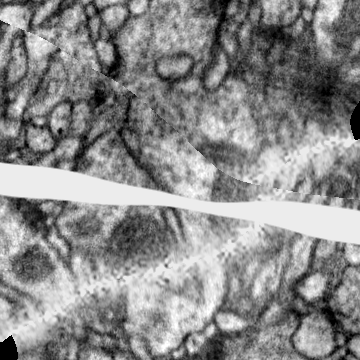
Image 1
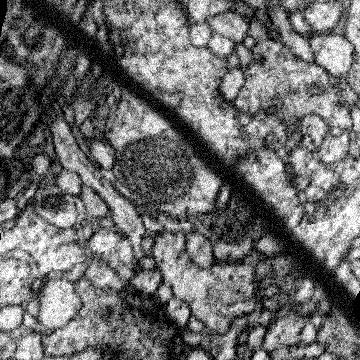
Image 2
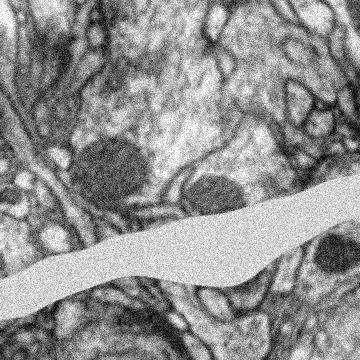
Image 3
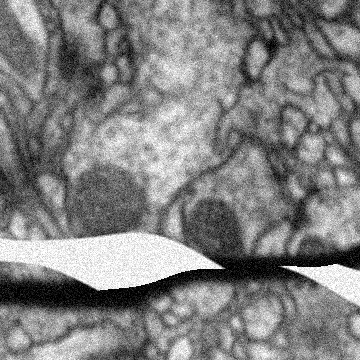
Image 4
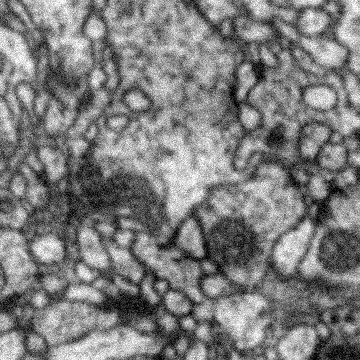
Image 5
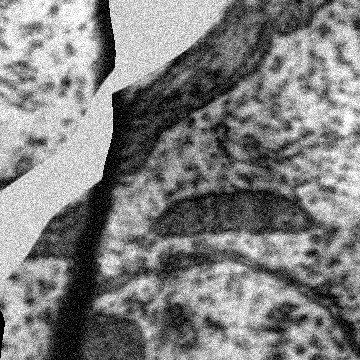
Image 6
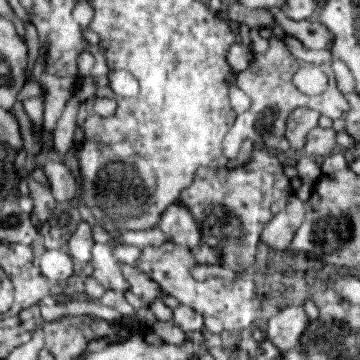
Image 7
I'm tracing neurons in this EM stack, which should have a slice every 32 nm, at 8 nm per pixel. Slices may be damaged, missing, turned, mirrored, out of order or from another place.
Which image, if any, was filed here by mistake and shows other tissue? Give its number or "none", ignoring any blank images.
6

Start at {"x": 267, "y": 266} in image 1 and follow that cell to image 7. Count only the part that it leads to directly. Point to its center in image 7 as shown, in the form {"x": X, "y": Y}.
{"x": 139, "y": 286}

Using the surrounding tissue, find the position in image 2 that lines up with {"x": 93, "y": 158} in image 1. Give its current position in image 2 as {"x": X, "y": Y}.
{"x": 275, "y": 173}

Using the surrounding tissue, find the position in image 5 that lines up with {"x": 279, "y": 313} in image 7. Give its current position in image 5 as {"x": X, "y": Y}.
{"x": 289, "y": 329}

